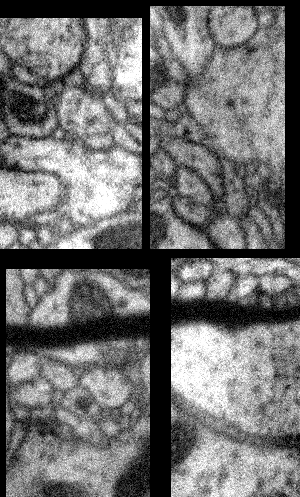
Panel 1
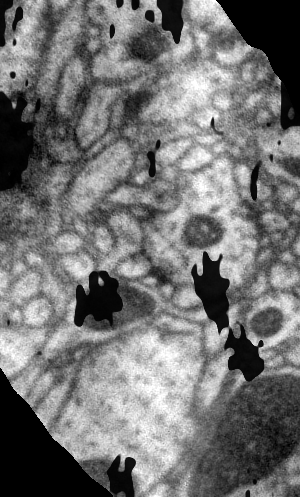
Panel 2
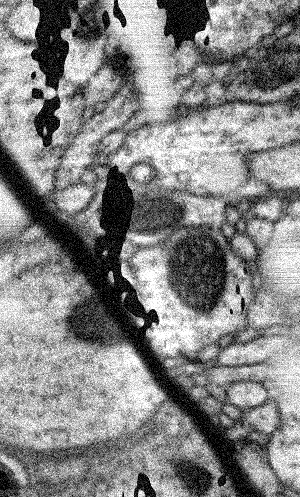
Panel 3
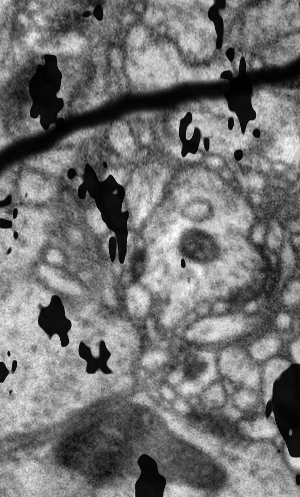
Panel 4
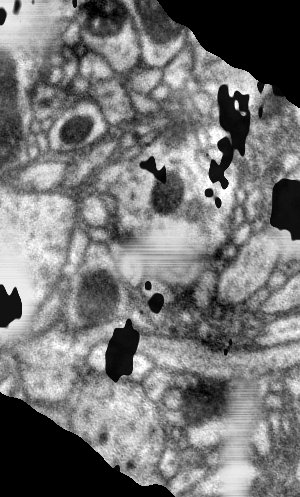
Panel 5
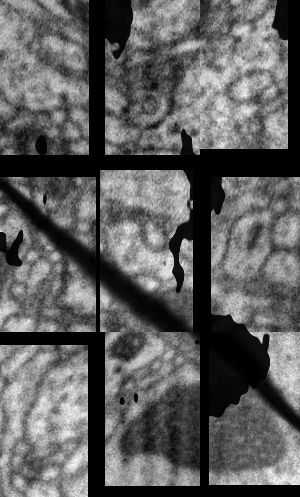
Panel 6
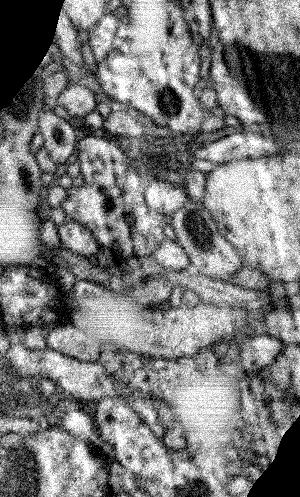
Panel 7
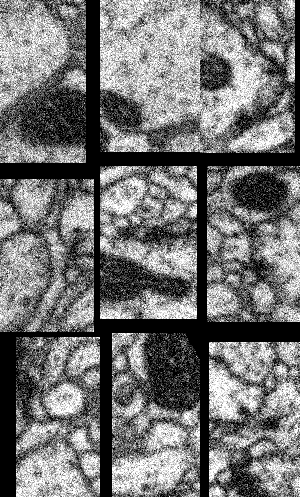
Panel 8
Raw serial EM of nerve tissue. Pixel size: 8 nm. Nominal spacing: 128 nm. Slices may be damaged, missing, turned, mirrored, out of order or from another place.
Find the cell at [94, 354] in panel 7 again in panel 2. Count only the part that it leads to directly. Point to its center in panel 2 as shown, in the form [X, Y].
[94, 122]

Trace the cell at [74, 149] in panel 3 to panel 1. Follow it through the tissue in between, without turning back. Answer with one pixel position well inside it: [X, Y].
[189, 183]

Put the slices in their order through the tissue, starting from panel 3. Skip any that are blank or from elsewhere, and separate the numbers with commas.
3, 1, 8, 4, 5, 2, 6, 7

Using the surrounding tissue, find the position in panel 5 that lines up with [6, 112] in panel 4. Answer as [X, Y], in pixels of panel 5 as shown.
[182, 464]

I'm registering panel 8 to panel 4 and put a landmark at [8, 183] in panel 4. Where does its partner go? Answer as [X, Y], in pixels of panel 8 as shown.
[30, 411]

